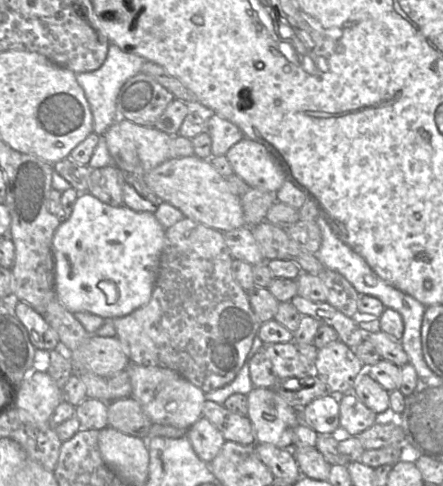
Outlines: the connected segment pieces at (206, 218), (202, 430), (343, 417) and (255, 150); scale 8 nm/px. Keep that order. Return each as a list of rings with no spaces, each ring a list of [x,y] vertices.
[[[195,155],[184,158],[170,158],[144,175],[147,186],[164,202],[178,208],[187,218],[217,229],[223,233],[246,226],[240,196],[231,192],[225,177],[220,175],[209,159]]]
[[[204,416],[187,430],[186,436],[196,455],[207,464],[212,462],[226,441],[218,428]]]
[[[349,392],[339,396],[340,427],[349,435],[357,436],[376,423],[377,414]]]
[[[244,137],[225,154],[234,174],[251,188],[276,193],[286,180],[279,158],[263,144]]]

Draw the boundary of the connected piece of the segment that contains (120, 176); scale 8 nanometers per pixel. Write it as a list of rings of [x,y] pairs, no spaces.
[[[115,165],[91,171],[89,191],[100,201],[114,207],[123,205],[124,172]]]

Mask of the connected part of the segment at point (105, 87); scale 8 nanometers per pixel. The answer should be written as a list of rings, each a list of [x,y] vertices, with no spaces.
[[[111,44],[107,57],[100,68],[91,72],[83,72],[76,75],[77,82],[84,91],[93,116],[93,132],[103,135],[107,129],[119,118],[117,114],[117,96],[121,87],[131,77],[141,72],[143,64],[147,60],[120,49]]]

